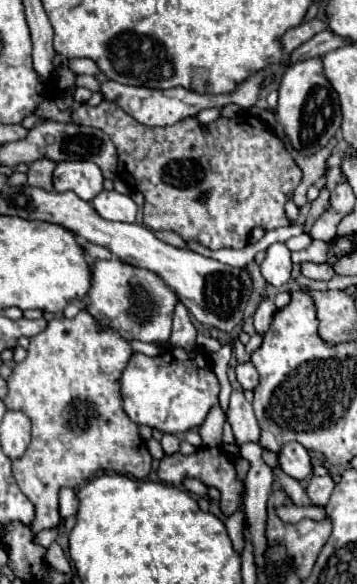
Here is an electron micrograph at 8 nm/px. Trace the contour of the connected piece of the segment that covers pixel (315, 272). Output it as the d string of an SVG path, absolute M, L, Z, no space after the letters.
M303 262L301 264L301 272L303 276L311 278L311 280L331 280L333 278L333 268L329 264L313 264L313 262Z

